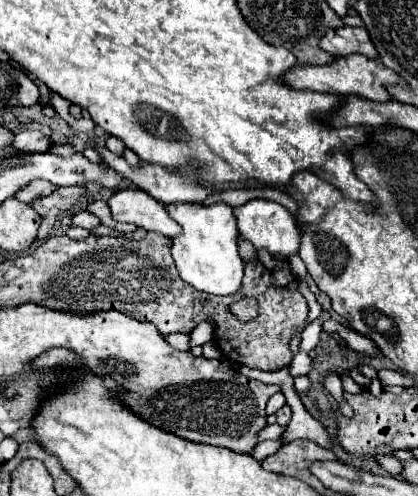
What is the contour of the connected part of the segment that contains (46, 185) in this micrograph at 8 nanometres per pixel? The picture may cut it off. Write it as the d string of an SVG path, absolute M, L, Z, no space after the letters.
M32 180L26 188L22 188L16 198L22 200L22 202L34 202L36 198L42 198L46 194L52 194L54 192L54 184L52 182L46 182L46 180Z

